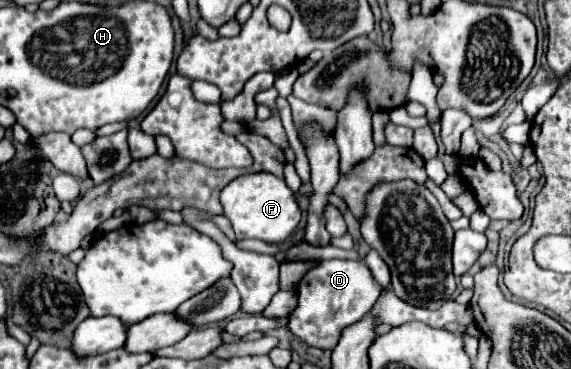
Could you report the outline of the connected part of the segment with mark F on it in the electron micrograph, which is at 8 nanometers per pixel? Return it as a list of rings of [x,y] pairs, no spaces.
[[[269,172],[245,174],[229,182],[221,192],[221,206],[239,240],[257,238],[269,244],[281,244],[295,232],[301,220],[301,208],[295,200],[295,194],[283,178],[277,178]]]

